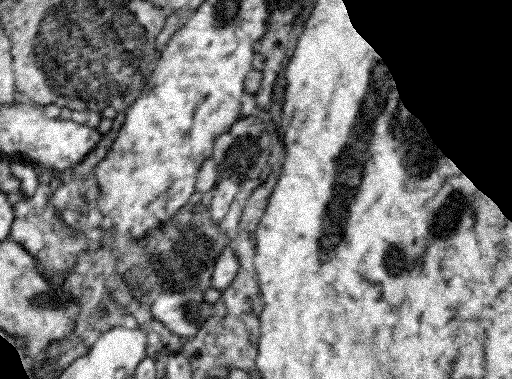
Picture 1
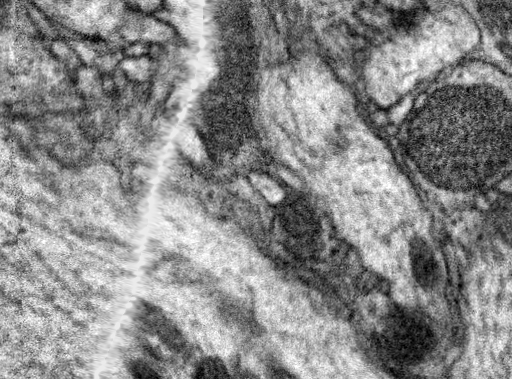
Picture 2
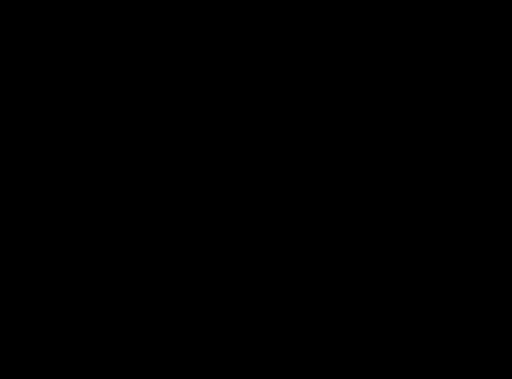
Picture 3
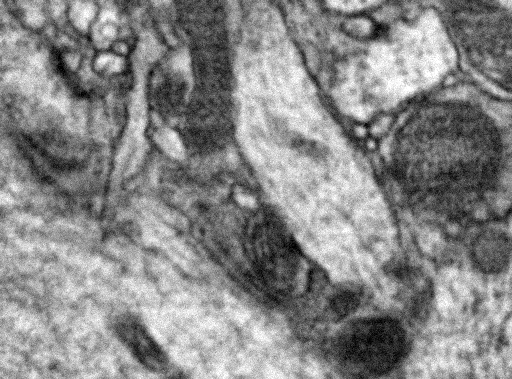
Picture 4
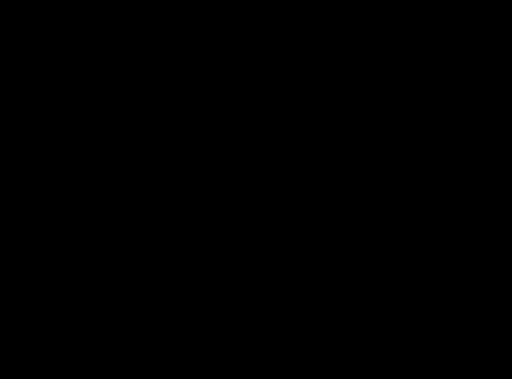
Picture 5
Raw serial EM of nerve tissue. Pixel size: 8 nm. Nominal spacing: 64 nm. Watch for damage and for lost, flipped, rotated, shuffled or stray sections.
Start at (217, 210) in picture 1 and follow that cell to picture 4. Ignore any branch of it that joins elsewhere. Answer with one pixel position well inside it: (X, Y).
(241, 197)

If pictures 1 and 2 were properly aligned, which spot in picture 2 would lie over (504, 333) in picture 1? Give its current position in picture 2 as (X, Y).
(9, 371)

